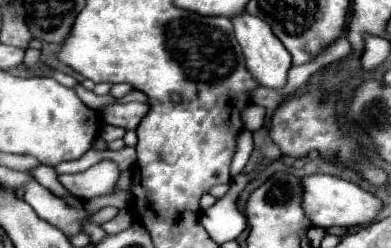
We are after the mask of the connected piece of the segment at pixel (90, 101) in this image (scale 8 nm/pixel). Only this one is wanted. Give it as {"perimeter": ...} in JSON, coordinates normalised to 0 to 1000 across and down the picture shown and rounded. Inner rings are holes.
{"perimeter":[[[207,335],[192,351],[192,375],[197,375],[197,383],[202,383],[202,399],[207,399],[223,431],[233,431],[233,440],[248,440],[248,431],[258,431],[258,423],[279,423],[279,415],[289,415],[289,407],[294,407],[284,383],[253,391],[253,383],[243,383],[238,367],[223,367]]]}

